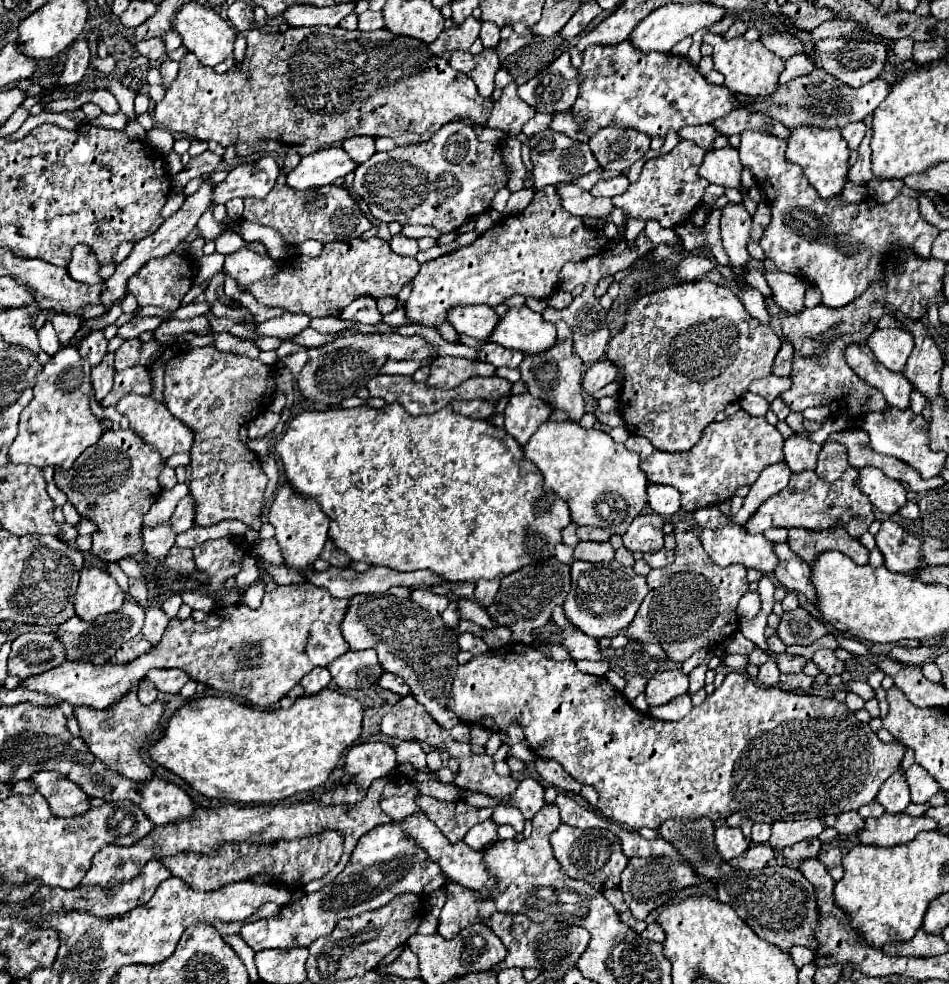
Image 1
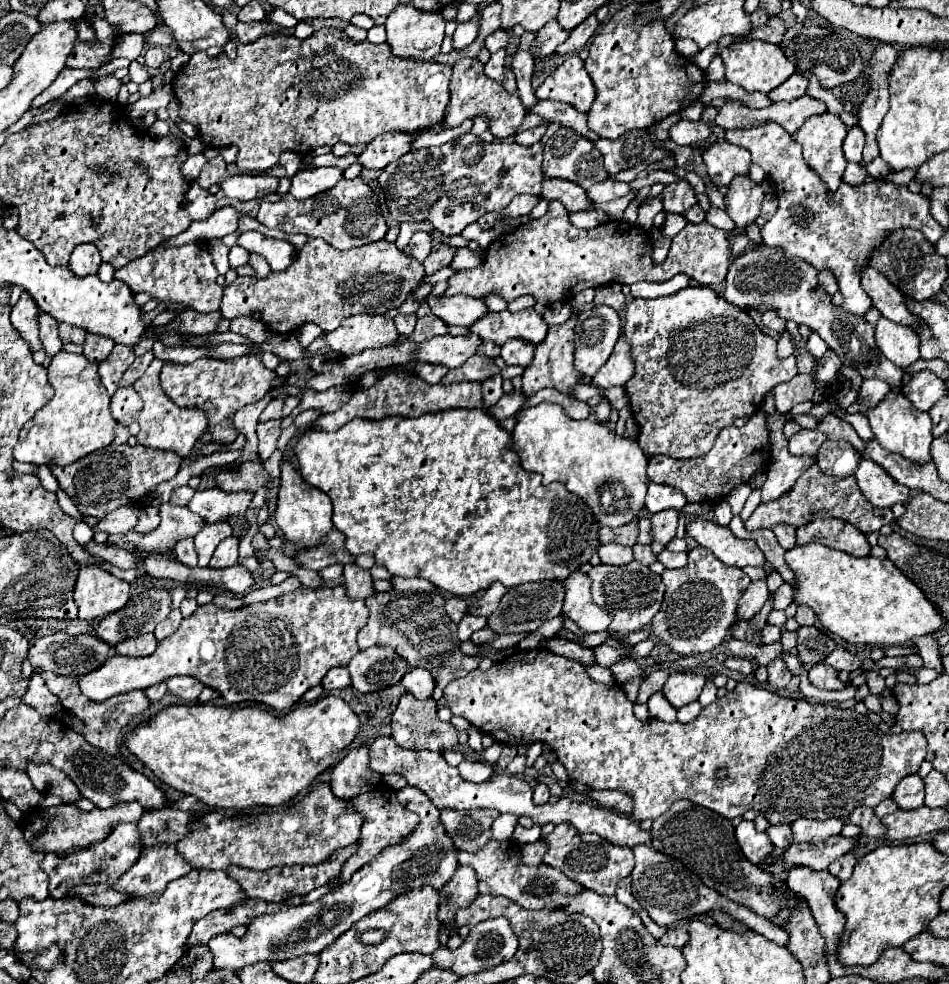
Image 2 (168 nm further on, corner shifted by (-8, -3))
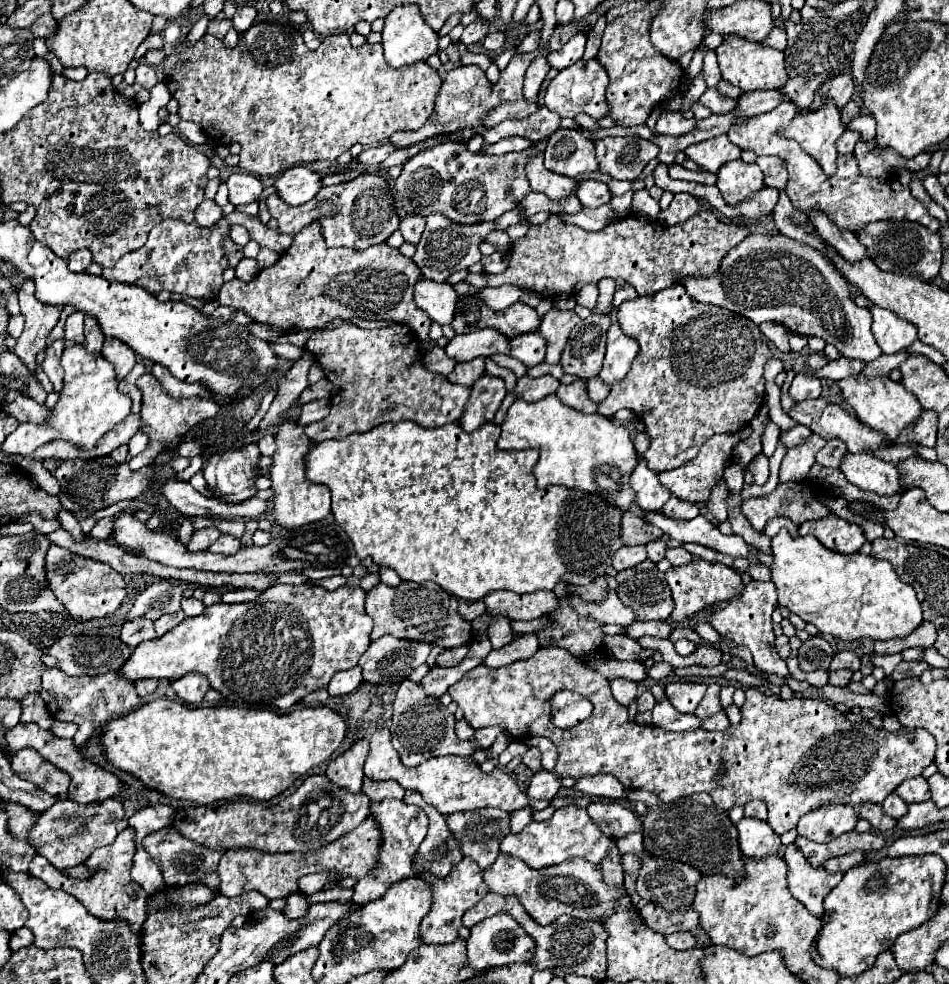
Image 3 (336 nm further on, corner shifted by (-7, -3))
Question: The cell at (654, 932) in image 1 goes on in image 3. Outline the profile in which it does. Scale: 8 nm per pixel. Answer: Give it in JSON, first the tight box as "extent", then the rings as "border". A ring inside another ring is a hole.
{"extent":[665,931,695,949],"border":[[[685,931],[685,933],[673,933],[673,935],[669,935],[669,937],[665,937],[667,939],[667,945],[669,947],[673,947],[673,949],[691,949],[691,947],[695,947],[695,935],[693,933],[689,933],[689,931]]]}

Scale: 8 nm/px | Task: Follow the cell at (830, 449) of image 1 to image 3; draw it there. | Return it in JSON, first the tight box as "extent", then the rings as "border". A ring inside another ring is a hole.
{"extent":[817,439,847,469],"border":[[[829,439],[825,443],[825,447],[817,453],[817,463],[823,467],[831,467],[831,469],[839,469],[843,463],[843,457],[847,453],[847,445],[839,439]]]}

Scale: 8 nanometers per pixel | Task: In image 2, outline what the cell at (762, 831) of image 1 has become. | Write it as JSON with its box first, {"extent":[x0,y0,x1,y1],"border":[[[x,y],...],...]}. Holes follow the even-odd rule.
{"extent":[766,825,792,849],"border":[[[770,825],[766,829],[766,833],[770,835],[774,847],[778,847],[778,849],[788,849],[792,845],[792,829],[790,829],[790,825]]]}

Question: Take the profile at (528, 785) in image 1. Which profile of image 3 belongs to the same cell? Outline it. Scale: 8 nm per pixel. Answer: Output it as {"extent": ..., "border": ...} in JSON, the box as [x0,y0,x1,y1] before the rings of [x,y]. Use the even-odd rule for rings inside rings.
{"extent":[527,769,561,801],"border":[[[541,769],[541,771],[537,771],[537,773],[533,775],[531,785],[529,785],[529,789],[527,789],[527,797],[551,801],[551,799],[557,795],[559,787],[561,787],[559,777],[553,775],[553,773],[549,773],[549,771],[545,771],[545,769]]]}

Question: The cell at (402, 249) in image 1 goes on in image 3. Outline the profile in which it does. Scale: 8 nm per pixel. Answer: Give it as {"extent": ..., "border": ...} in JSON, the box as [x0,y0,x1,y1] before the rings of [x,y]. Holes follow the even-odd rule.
{"extent":[399,215,425,245],"border":[[[407,215],[401,223],[399,223],[399,231],[403,235],[403,239],[411,245],[417,245],[421,239],[425,227],[425,217],[415,217],[415,215]]]}

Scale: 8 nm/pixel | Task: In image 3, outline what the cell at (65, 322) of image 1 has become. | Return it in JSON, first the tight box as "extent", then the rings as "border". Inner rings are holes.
{"extent":[65,313,83,343],"border":[[[73,313],[65,321],[65,339],[83,343],[83,313]]]}

